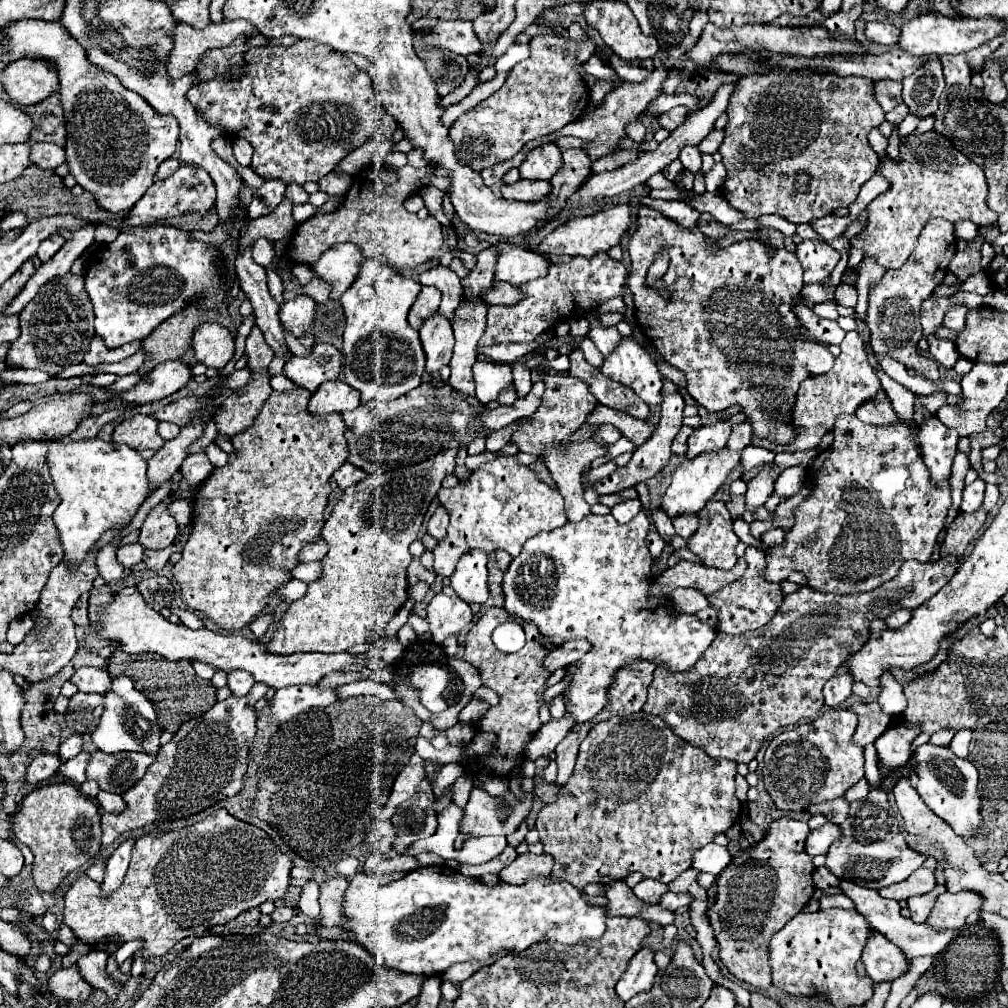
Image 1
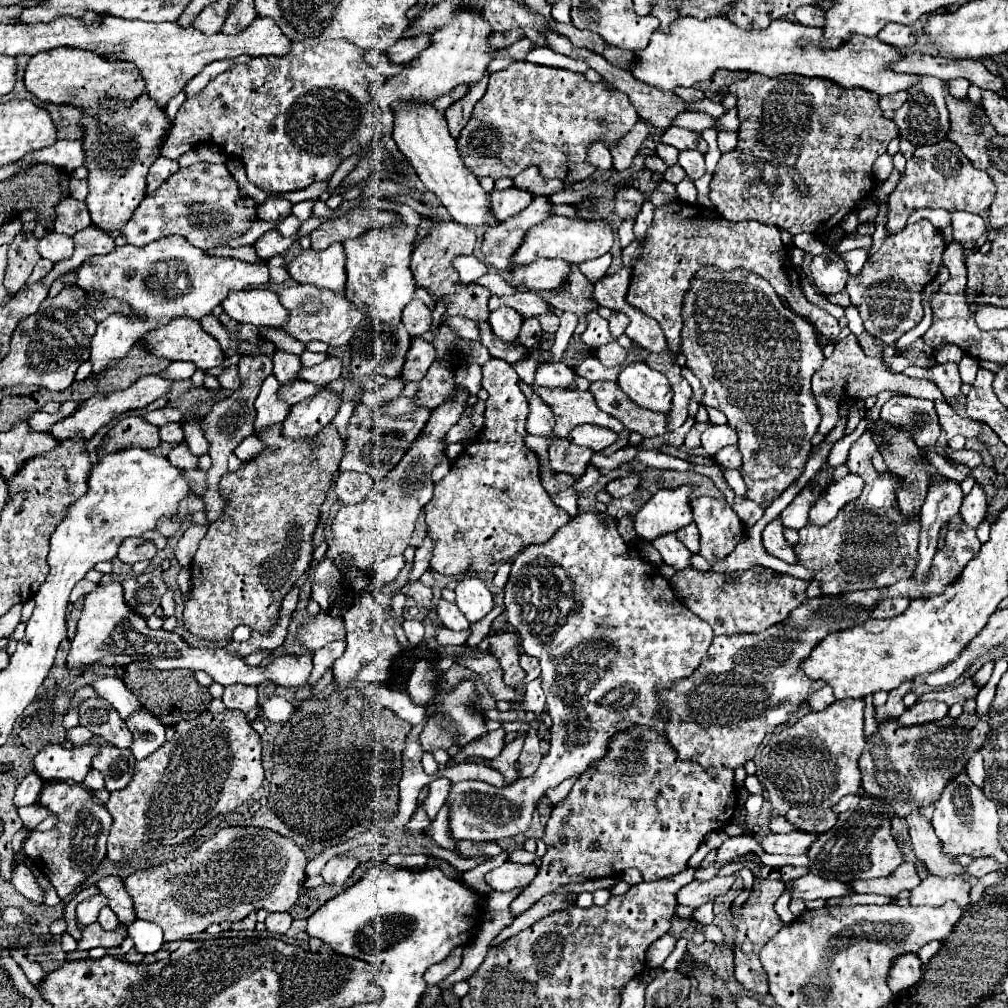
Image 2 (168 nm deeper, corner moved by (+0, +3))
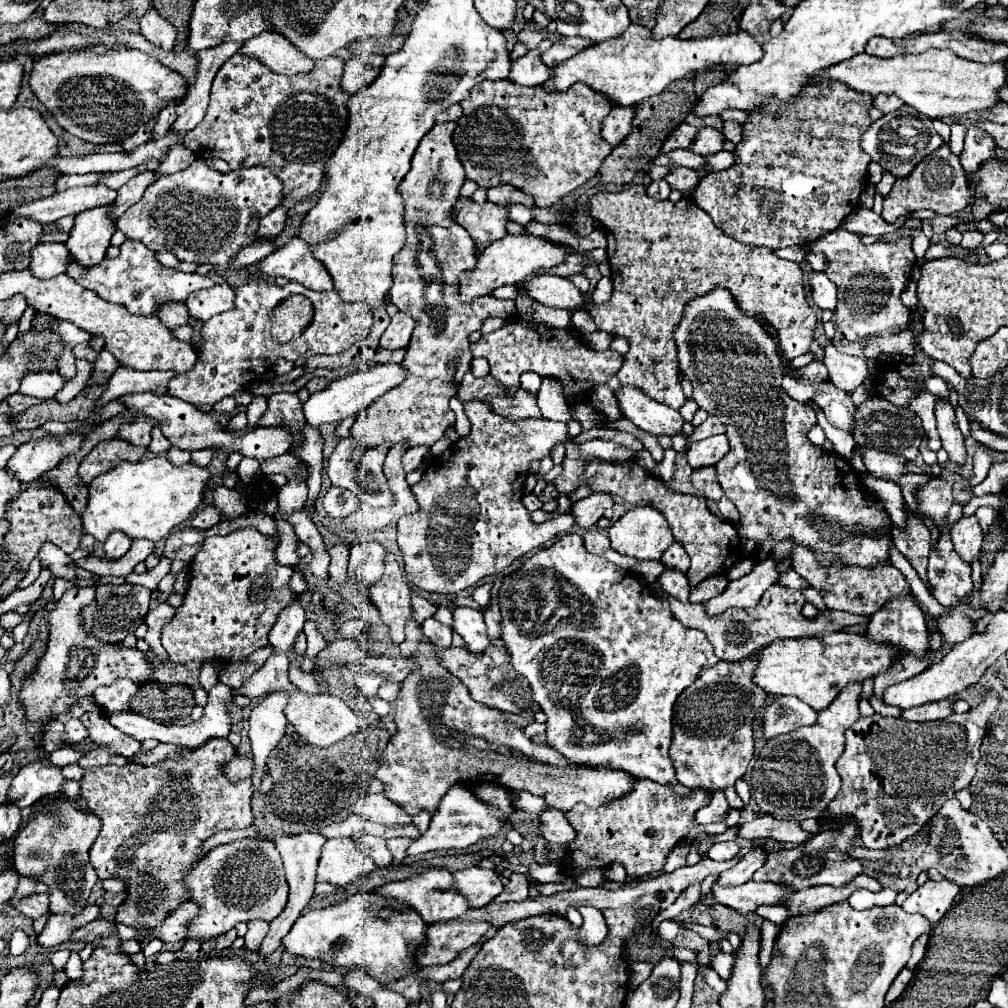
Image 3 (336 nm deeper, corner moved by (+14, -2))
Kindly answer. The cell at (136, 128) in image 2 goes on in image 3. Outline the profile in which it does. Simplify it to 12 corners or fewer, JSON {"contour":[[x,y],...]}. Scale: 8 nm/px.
{"contour":[[100,206],[76,216],[66,246],[92,268],[106,258],[116,230]]}

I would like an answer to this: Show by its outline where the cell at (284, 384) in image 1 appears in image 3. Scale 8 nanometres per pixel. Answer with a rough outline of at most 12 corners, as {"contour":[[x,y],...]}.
{"contour":[[400,364],[338,378],[304,404],[314,428],[340,424],[400,384]]}

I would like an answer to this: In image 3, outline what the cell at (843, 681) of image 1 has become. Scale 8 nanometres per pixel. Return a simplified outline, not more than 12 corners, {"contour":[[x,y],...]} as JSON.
{"contour":[[776,696],[762,710],[762,738],[788,734],[816,720],[796,696]]}

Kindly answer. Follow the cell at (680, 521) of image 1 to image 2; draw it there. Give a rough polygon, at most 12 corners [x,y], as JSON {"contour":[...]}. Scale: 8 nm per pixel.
{"contour":[[696,523],[682,527],[678,539],[698,553],[698,527]]}

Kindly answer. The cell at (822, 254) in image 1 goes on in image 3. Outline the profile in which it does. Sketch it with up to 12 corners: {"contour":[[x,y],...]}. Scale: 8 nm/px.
{"contour":[[824,272],[810,278],[812,298],[824,310],[836,308],[836,284]]}

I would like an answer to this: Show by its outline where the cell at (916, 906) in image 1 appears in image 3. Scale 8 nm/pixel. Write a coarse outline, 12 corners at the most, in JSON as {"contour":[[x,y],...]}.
{"contour":[[926,880],[904,900],[906,912],[936,924],[960,888]]}

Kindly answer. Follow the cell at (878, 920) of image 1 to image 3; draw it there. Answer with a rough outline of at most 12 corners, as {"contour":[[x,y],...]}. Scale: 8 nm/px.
{"contour":[[748,880],[738,886],[714,882],[718,904],[748,914],[762,904],[778,904],[794,888]]}

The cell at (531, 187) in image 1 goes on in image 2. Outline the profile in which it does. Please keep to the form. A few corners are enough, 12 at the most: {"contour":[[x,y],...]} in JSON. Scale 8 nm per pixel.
{"contour":[[518,187],[494,191],[490,205],[498,221],[518,215],[534,193]]}

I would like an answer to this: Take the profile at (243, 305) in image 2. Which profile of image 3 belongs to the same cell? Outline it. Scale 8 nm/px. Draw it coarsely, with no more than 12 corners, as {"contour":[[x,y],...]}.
{"contour":[[216,284],[186,298],[188,314],[208,320],[232,308],[232,288]]}

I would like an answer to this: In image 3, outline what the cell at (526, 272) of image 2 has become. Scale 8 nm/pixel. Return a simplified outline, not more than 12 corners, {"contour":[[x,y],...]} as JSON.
{"contour":[[546,274],[526,294],[548,308],[586,308],[584,294],[568,278]]}

